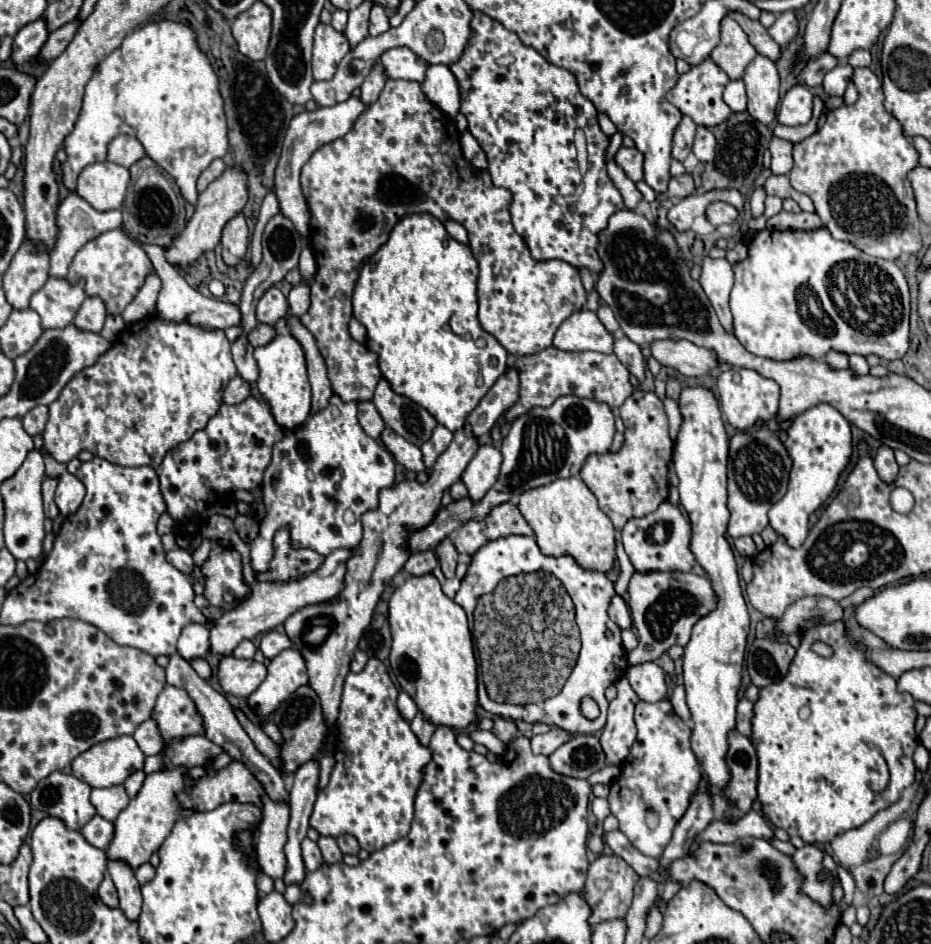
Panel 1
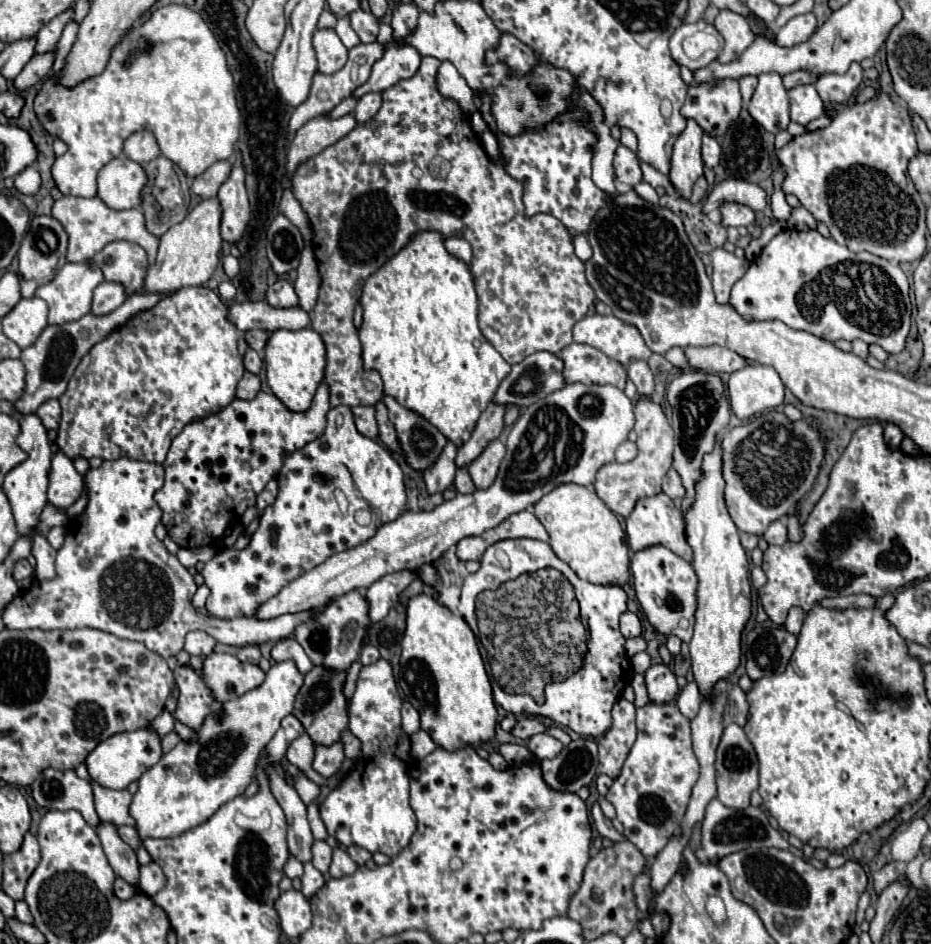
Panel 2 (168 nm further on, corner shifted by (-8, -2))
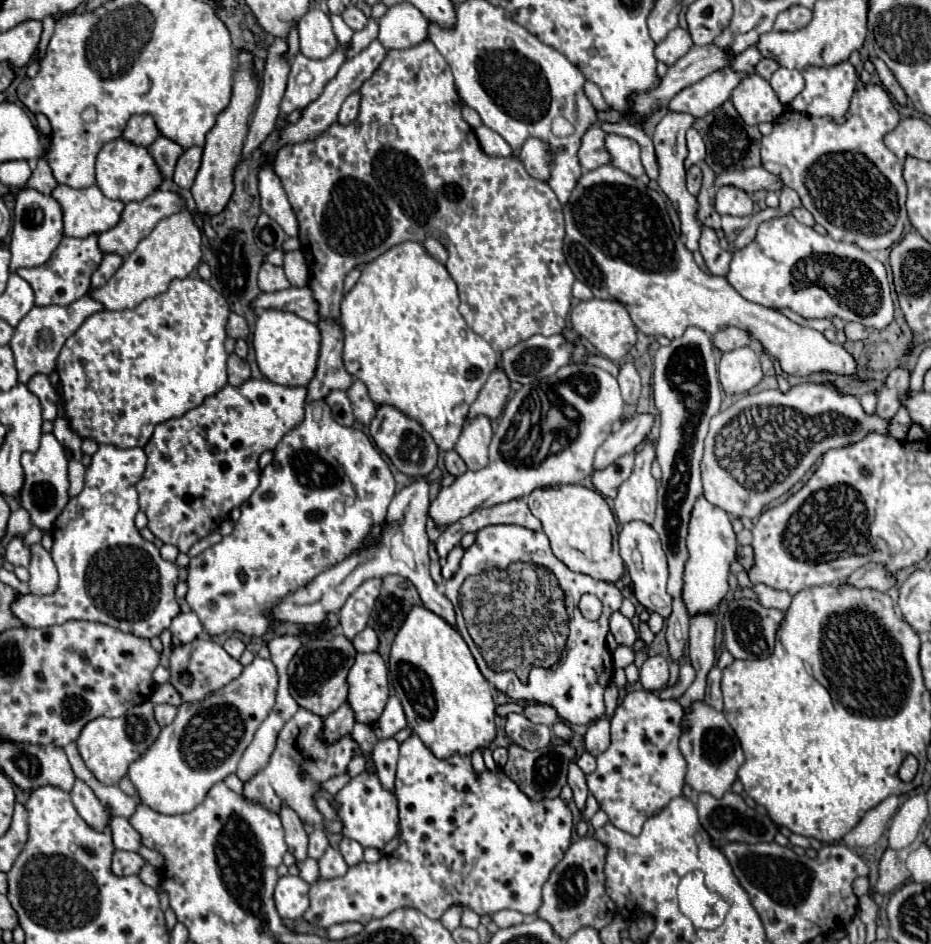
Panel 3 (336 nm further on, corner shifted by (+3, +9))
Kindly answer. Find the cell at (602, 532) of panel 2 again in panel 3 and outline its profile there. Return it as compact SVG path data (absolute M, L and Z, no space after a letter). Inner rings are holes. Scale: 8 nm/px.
M581 484L537 488L529 494L527 504L529 510L541 520L553 554L569 570L605 582L617 582L623 576L623 560L619 556L619 550L613 550L611 526L615 524L615 518L609 504L597 490L585 488Z

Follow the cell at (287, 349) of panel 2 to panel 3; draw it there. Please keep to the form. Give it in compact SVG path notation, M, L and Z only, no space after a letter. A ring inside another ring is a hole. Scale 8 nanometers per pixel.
M263 310L255 324L253 348L257 354L257 364L263 376L269 382L281 386L307 386L315 374L317 354L319 354L321 334L319 328L297 314L279 312L279 310Z

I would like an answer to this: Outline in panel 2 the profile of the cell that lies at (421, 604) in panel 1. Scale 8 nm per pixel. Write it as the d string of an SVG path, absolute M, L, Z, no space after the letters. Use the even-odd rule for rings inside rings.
M428 595L410 599L400 667L398 685L404 699L420 713L422 729L438 747L458 751L464 745L478 747L494 739L498 711L490 679L476 637L462 617L456 617L448 607Z

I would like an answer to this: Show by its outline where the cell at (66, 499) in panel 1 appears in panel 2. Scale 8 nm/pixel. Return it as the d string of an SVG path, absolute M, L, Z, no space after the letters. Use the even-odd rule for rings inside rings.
M62 451L52 455L52 467L48 473L48 503L58 511L66 511L82 493L84 481L82 475L74 469L70 457Z

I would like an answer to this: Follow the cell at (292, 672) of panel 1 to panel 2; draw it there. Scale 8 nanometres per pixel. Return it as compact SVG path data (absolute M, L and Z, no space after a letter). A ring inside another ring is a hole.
M274 663L260 687L226 701L218 713L204 719L194 741L180 741L154 767L144 771L130 805L140 839L146 839L146 835L174 837L194 829L210 819L222 803L242 795L254 777L256 761L266 743L278 731L280 721L292 713L302 679L304 675L294 663Z

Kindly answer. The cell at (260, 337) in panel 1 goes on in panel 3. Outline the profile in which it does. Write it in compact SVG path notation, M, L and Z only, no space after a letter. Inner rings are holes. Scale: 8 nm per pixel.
M231 314L229 316L229 322L227 322L227 334L231 338L247 338L249 336L249 326L247 326L247 320L239 314Z

